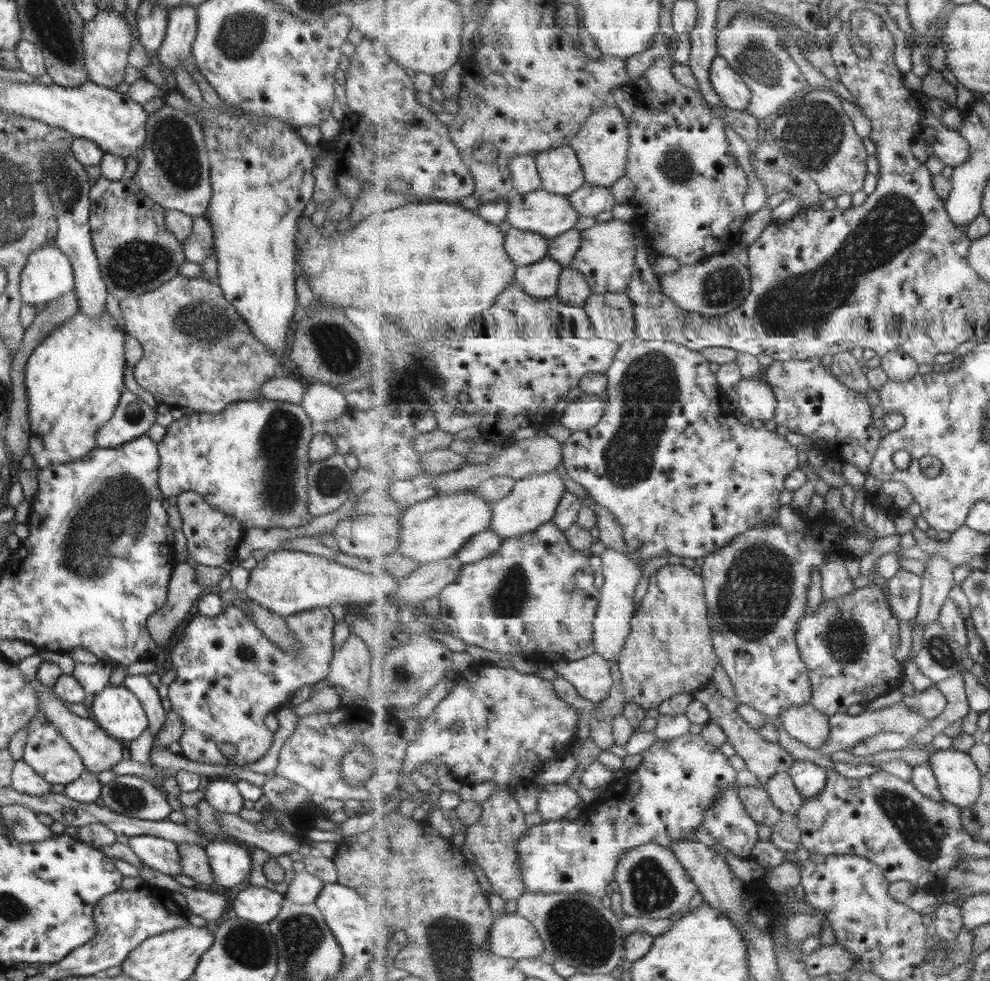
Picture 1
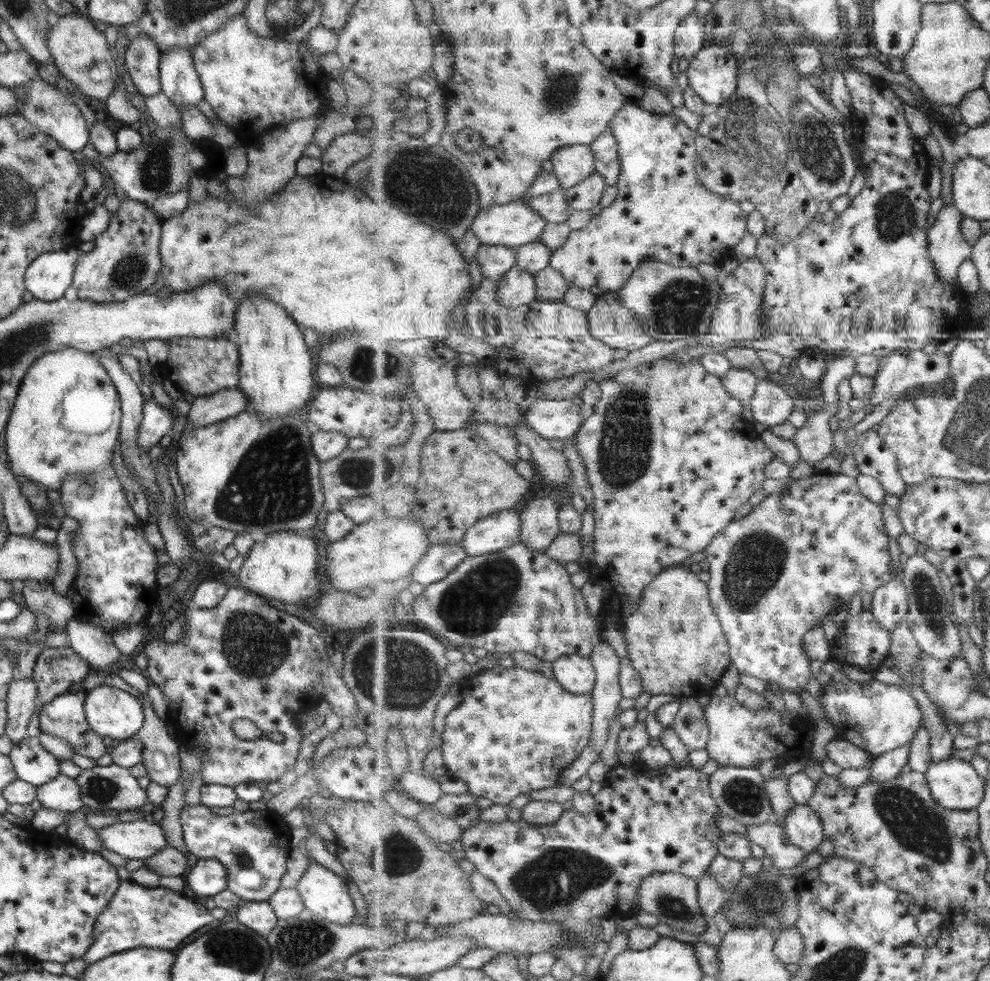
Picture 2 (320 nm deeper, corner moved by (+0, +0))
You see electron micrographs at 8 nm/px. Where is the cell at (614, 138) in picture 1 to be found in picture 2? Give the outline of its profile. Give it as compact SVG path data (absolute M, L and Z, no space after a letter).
M594 172L581 184L566 189L570 210L591 210L591 208L595 208L601 202L607 185L605 178L598 172Z

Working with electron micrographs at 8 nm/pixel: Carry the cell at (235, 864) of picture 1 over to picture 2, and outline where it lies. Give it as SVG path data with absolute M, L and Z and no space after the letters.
M212 858L193 859L183 879L188 894L194 898L212 897L226 889L225 869Z

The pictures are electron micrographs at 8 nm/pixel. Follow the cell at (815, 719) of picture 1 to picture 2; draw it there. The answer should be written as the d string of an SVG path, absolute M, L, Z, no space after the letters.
M835 737L829 741L825 746L825 751L827 758L842 769L867 768L868 762L872 762L866 750L841 737Z

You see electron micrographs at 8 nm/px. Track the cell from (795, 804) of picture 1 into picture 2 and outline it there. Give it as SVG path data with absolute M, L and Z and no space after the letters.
M796 804L787 815L784 827L790 841L806 854L816 852L826 839L822 818L808 804Z

